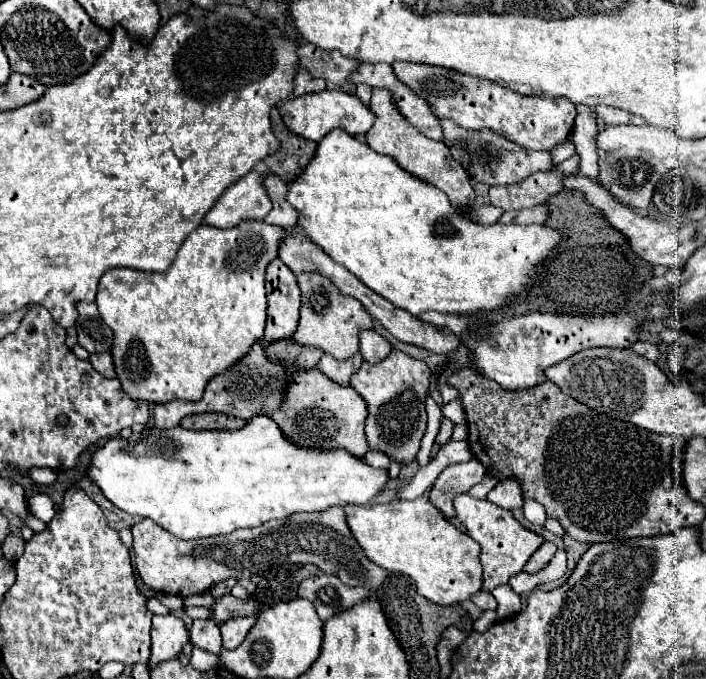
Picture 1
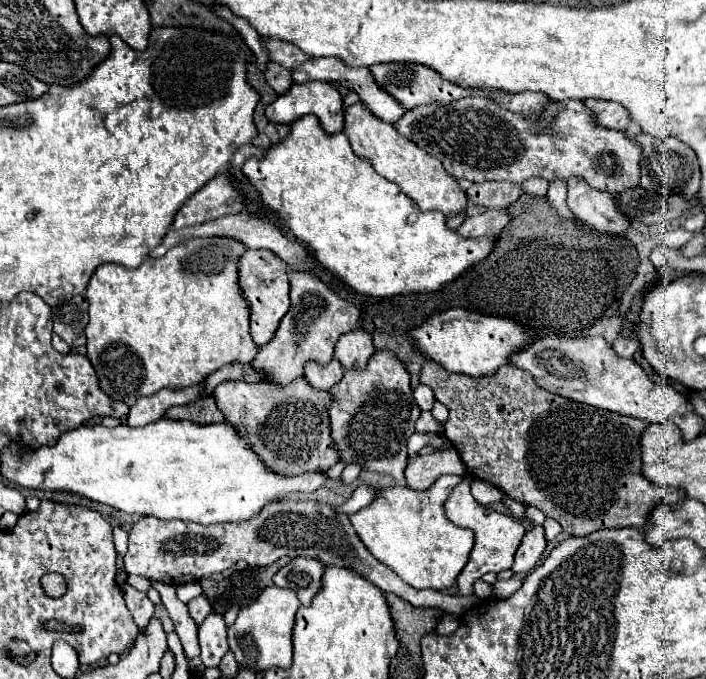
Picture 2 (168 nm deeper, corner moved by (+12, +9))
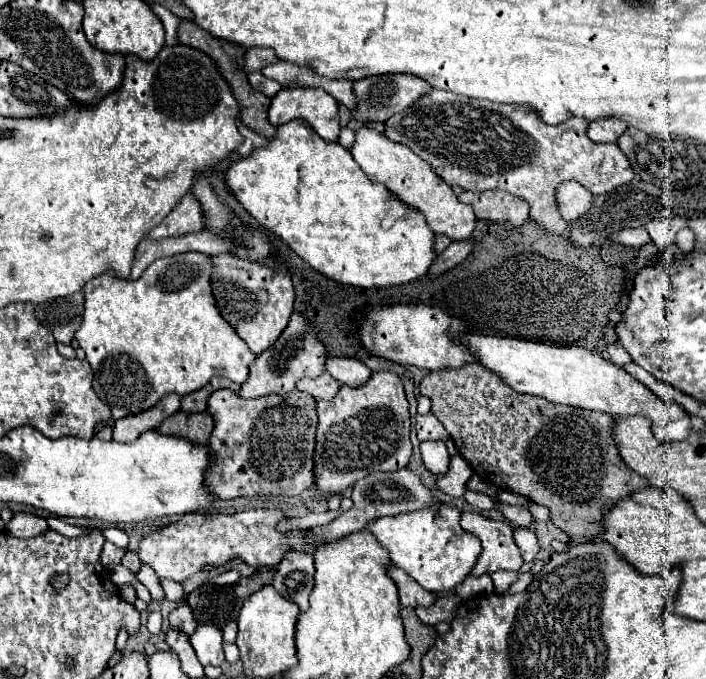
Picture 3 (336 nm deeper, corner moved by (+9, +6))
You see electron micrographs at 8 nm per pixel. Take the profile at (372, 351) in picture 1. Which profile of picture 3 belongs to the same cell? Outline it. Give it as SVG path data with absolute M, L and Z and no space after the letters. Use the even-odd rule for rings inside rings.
M329 357L325 361L325 369L339 385L349 387L359 387L371 377L371 371L365 363L349 357Z

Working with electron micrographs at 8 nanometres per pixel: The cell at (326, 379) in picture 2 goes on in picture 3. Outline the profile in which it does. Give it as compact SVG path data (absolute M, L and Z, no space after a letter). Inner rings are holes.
M323 371L323 373L321 373L319 377L315 377L315 379L301 379L301 381L297 383L297 391L307 393L307 395L311 395L313 399L331 401L331 399L337 395L337 391L339 391L339 383L337 383L327 371Z

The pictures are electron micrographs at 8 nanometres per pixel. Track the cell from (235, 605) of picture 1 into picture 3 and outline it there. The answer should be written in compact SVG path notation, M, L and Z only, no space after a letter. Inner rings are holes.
M181 603L177 609L173 609L173 611L169 613L167 621L169 621L169 627L171 627L171 629L183 631L185 635L191 635L191 633L195 631L195 627L197 627L197 623L195 623L195 619L193 619L193 615L191 615L191 609L189 609L185 603Z

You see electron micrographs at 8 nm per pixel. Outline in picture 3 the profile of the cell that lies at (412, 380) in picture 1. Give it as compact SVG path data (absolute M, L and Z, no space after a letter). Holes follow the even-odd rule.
M377 371L361 387L341 387L333 401L317 401L315 491L341 495L371 471L395 471L411 457L409 403L403 383L393 371Z

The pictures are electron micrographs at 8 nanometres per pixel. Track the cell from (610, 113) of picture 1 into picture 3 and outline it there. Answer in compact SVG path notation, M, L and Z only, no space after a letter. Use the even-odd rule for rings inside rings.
M617 117L599 119L599 121L589 123L587 137L595 143L615 143L619 139L619 135L623 135L625 129L627 129L627 123L623 123Z

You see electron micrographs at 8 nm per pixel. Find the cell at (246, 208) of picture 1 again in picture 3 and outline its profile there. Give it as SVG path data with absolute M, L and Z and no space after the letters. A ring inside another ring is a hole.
M185 195L179 205L153 229L149 231L149 239L165 239L165 237L179 237L187 233L203 231L203 211L197 199Z

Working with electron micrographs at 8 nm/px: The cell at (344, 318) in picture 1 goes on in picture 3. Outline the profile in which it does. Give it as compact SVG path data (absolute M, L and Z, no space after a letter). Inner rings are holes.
M293 313L287 329L281 333L281 337L277 339L277 343L263 351L261 355L257 355L255 363L249 367L249 379L247 383L241 385L241 389L237 391L239 397L243 399L255 399L255 397L263 397L263 395L271 395L271 393L289 393L295 389L295 383L303 377L317 377L319 373L323 373L325 369L325 347L321 341L317 341L315 333L309 331L307 321L299 315Z

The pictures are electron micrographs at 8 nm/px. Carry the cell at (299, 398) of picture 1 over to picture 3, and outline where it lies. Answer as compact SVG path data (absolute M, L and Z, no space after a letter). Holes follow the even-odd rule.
M217 389L207 401L207 411L215 419L215 431L207 441L211 449L211 459L215 459L215 469L207 471L207 487L215 491L219 499L235 497L255 497L255 495L287 495L295 497L313 485L313 447L317 413L315 399L293 389L287 395L265 395L257 399L241 399L229 389Z

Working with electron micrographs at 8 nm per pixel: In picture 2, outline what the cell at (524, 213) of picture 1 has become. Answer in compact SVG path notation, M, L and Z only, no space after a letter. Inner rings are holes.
M490 208L482 214L476 216L468 216L464 220L464 224L458 228L458 232L464 238L478 238L478 236L490 236L500 232L500 228L504 228L504 224L508 224L508 210L502 208Z

